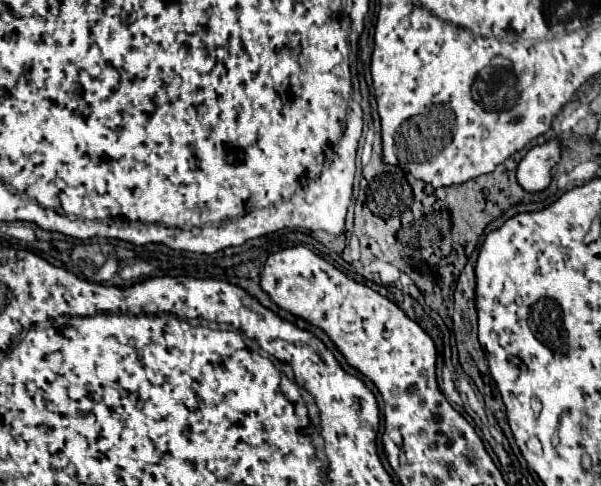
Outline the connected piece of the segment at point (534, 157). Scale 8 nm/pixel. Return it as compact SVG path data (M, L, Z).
M557 140L531 148L517 168L517 182L525 192L541 192L551 184L551 170L559 162L561 150Z

